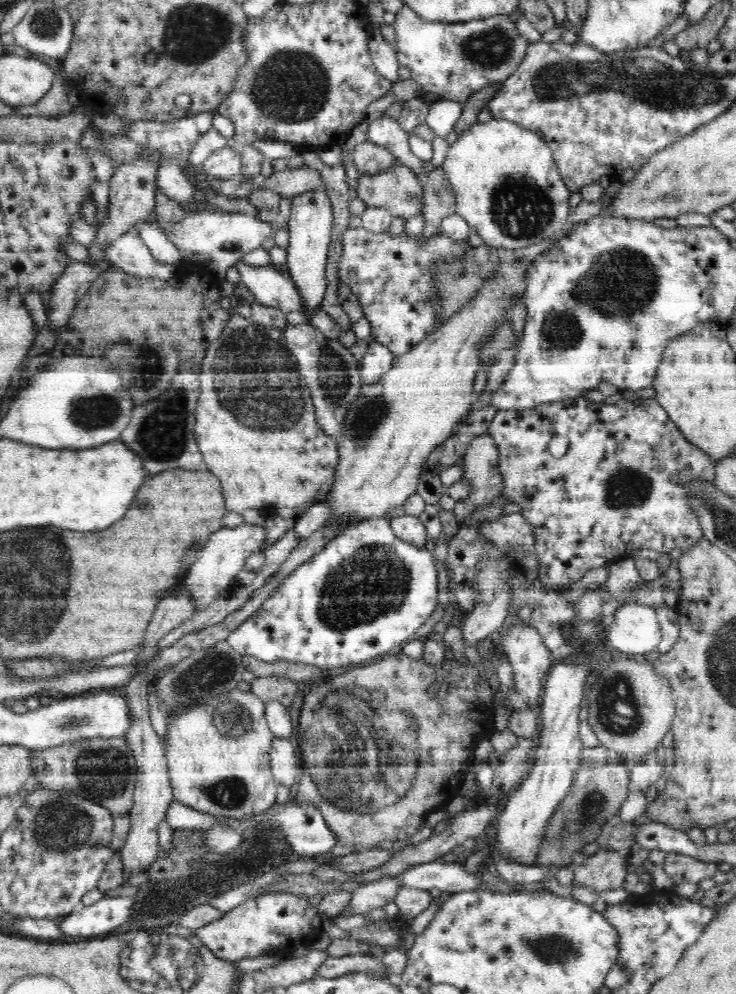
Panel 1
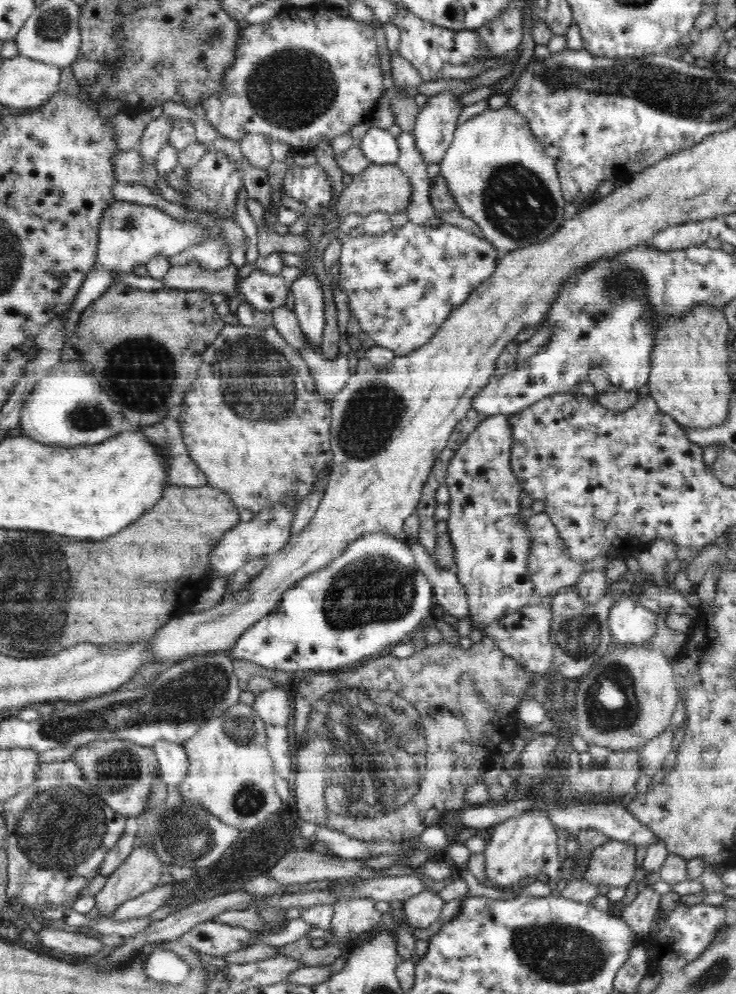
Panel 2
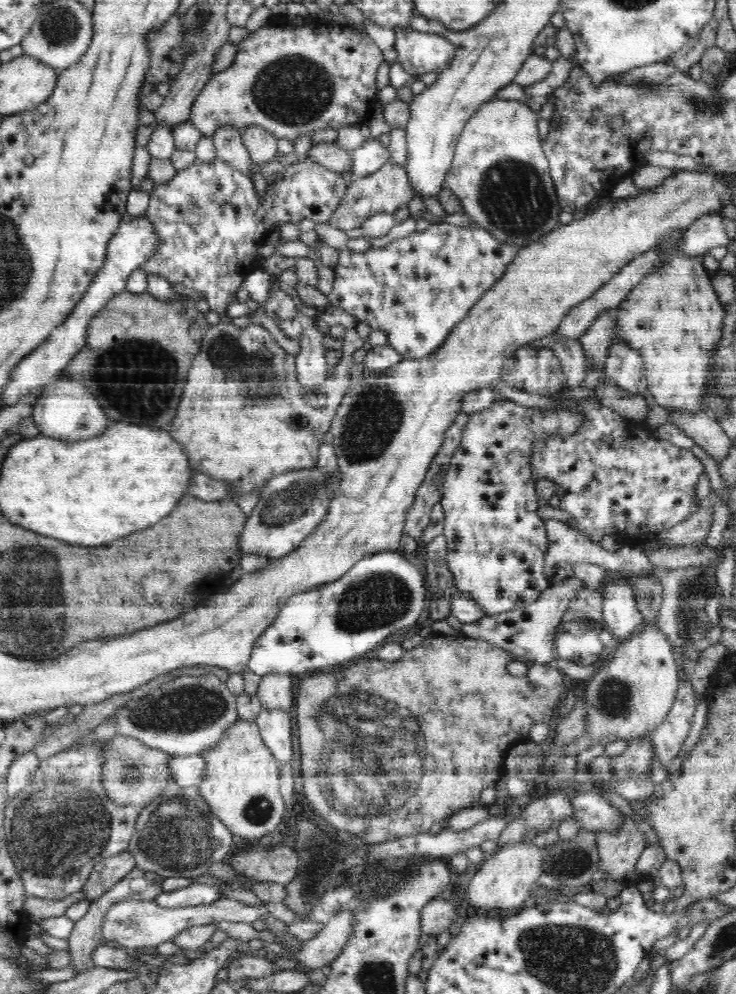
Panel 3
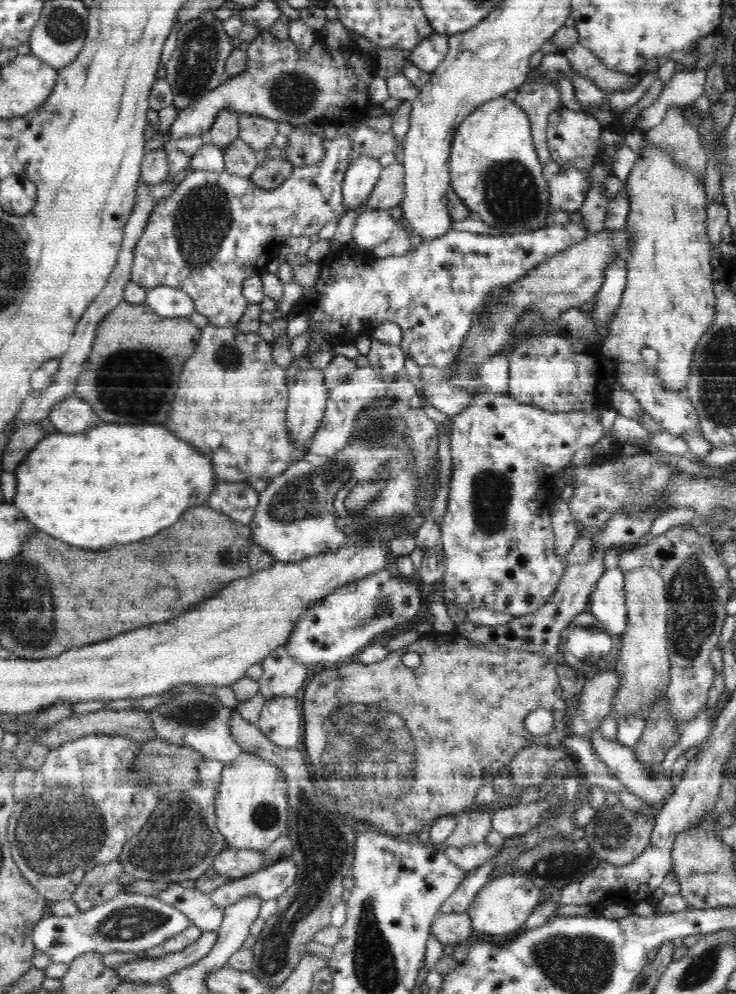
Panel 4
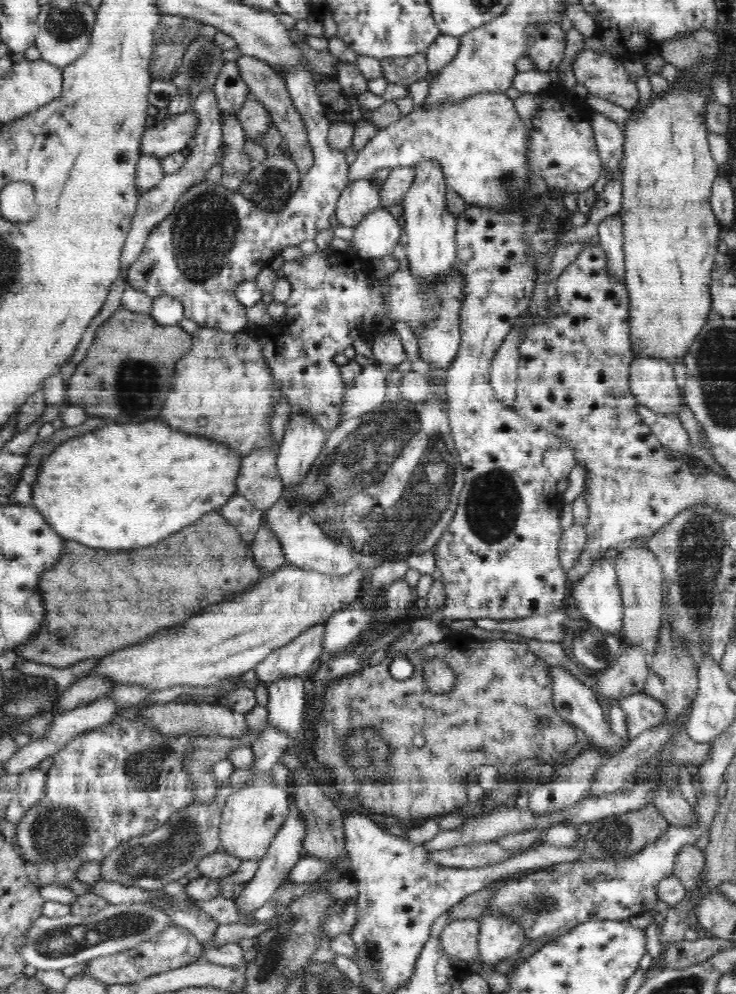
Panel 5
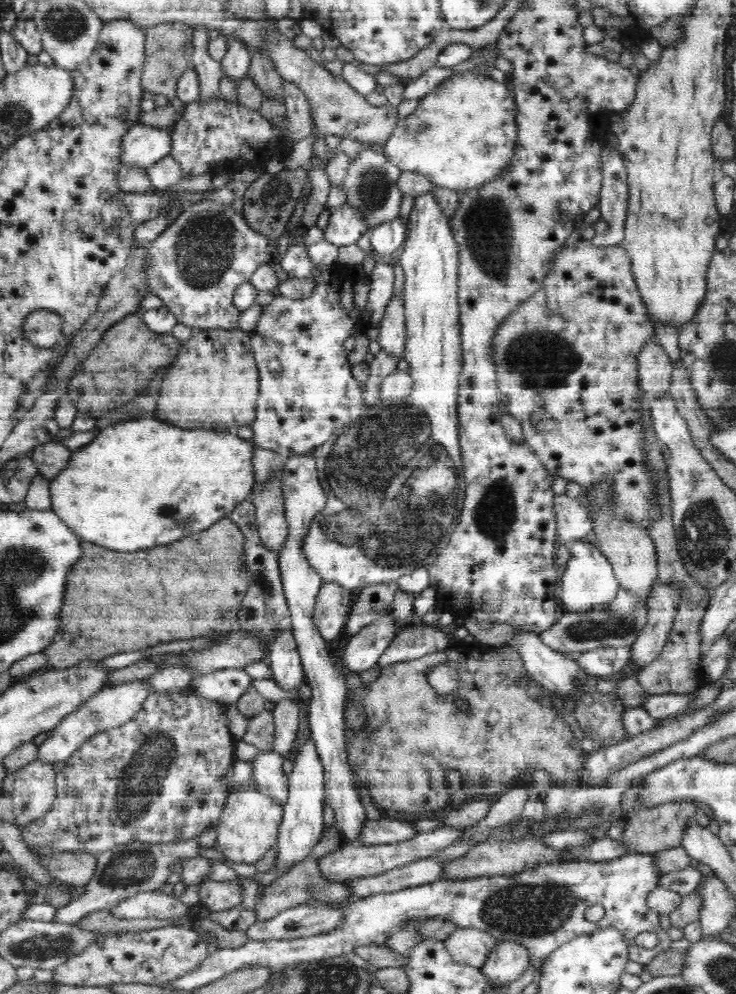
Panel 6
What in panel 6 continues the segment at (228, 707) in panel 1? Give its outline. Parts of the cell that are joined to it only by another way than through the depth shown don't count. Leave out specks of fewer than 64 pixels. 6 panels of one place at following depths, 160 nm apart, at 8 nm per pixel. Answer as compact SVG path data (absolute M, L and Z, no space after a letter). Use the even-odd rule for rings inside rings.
M251 785L234 790L230 792L219 820L215 848L229 864L257 863L277 843L282 819L283 807L278 806L270 796L266 796L258 786Z

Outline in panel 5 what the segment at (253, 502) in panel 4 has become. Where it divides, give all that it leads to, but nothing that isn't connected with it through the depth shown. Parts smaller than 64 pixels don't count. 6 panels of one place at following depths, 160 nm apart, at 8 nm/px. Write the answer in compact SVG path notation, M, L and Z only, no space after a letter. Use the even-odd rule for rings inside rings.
M237 494L230 497L228 503L220 507L217 512L239 530L250 553L250 546L266 512L256 508L246 497Z

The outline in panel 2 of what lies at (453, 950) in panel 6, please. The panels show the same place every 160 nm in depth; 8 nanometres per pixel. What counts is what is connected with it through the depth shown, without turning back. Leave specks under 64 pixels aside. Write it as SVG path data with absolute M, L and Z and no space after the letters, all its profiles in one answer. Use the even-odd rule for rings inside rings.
M424 891L403 901L409 928L426 928L440 919L444 900L433 891Z

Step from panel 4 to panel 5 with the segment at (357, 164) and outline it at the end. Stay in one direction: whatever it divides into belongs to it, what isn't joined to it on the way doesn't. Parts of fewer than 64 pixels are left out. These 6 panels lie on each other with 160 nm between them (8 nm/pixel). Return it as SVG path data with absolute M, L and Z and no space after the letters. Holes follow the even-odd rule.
M367 177L348 182L337 202L337 220L345 227L356 228L370 212L380 208L379 192Z

